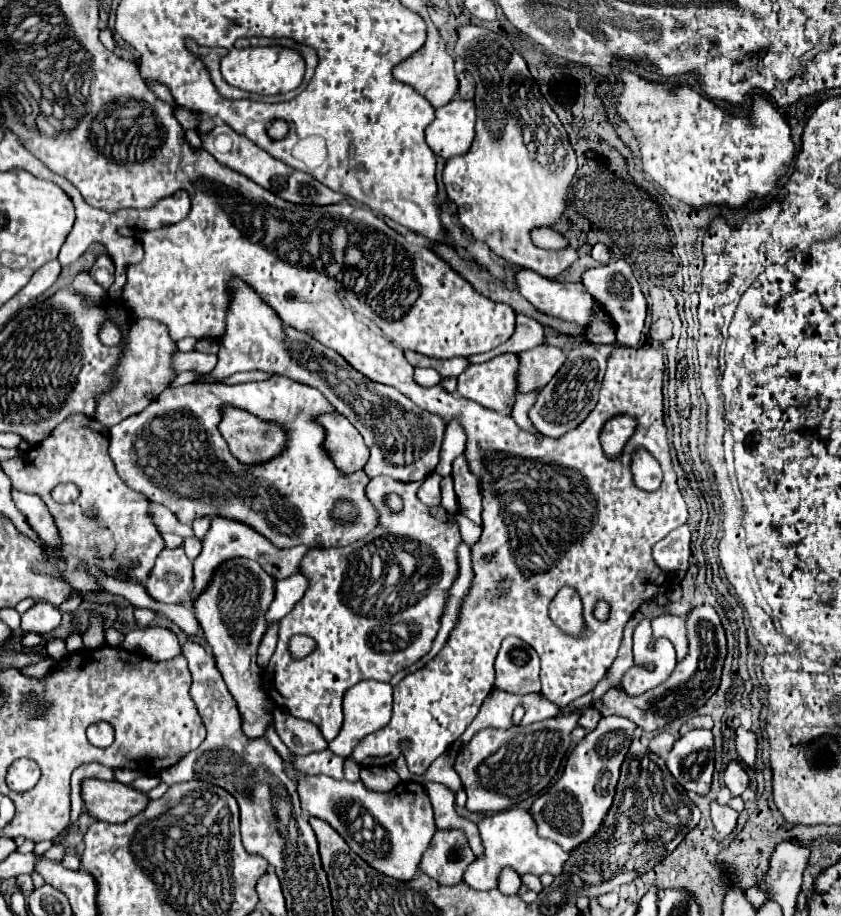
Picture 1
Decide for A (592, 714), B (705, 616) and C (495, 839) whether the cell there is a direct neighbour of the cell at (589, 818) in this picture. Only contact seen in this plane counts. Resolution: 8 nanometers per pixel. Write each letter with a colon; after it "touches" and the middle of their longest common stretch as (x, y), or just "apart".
A: touches (595, 726)
B: touches (623, 716)
C: touches (544, 837)

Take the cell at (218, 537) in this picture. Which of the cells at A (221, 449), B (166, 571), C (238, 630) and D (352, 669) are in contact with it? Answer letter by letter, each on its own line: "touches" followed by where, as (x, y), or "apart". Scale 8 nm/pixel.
A: touches (260, 533)
B: touches (192, 579)
C: touches (230, 559)
D: touches (301, 560)

